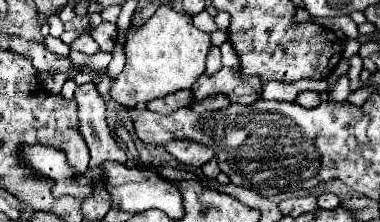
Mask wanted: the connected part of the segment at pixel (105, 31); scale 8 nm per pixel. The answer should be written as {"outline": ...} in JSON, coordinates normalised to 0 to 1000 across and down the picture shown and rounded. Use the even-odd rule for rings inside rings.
{"outline":[[[268,99],[247,126],[242,171],[263,198],[263,225],[295,234],[300,225],[300,171],[311,171],[311,117],[295,99]]]}

